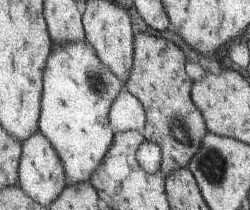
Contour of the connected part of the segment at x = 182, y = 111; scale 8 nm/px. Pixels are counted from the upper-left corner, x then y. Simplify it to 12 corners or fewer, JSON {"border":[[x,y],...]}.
{"border":[[138,32],[126,89],[145,105],[161,171],[186,168],[208,126],[184,51]]}

